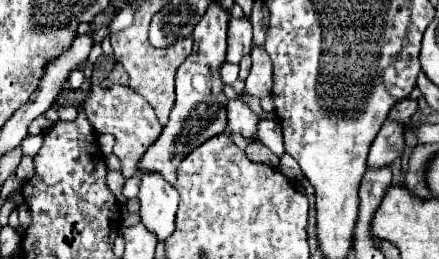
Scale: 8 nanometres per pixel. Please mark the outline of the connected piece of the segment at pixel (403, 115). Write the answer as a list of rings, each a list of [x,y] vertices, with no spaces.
[[[404,99],[404,101],[396,103],[396,105],[390,109],[388,121],[394,121],[394,123],[406,123],[406,121],[410,121],[410,117],[416,113],[416,109],[418,109],[418,103],[416,103],[416,101]]]

